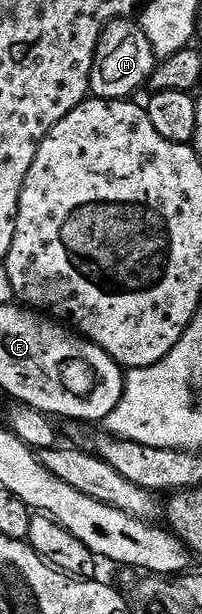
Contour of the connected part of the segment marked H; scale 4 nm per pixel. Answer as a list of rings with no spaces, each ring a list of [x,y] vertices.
[[[134,18],[115,19],[104,27],[95,50],[95,70],[91,73],[90,94],[97,99],[126,99],[135,97],[142,87],[146,88],[155,72],[157,57],[149,37]]]

